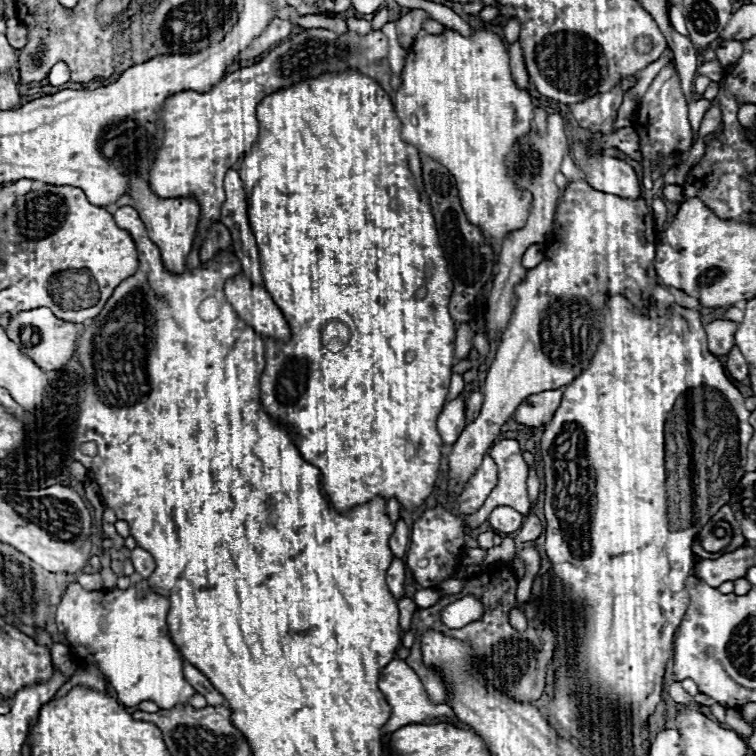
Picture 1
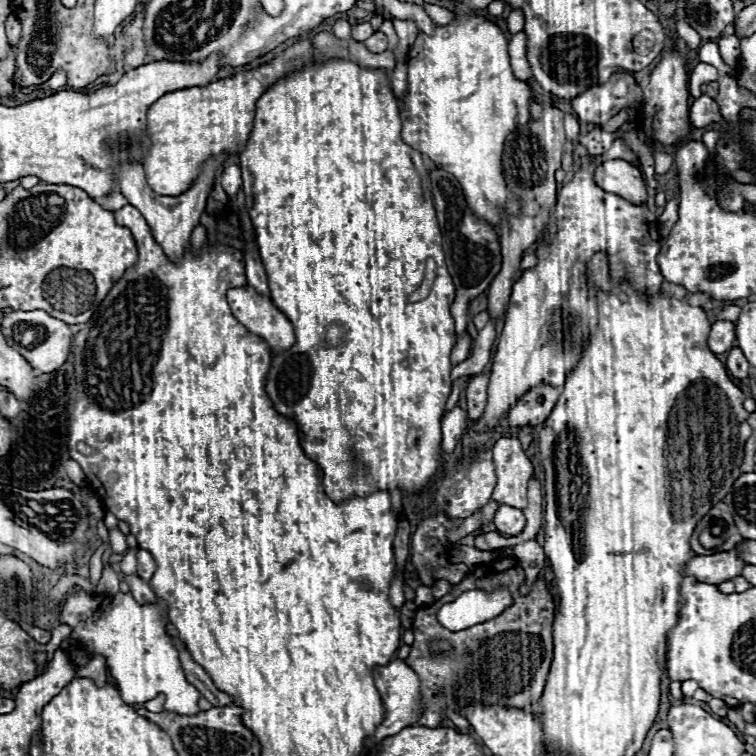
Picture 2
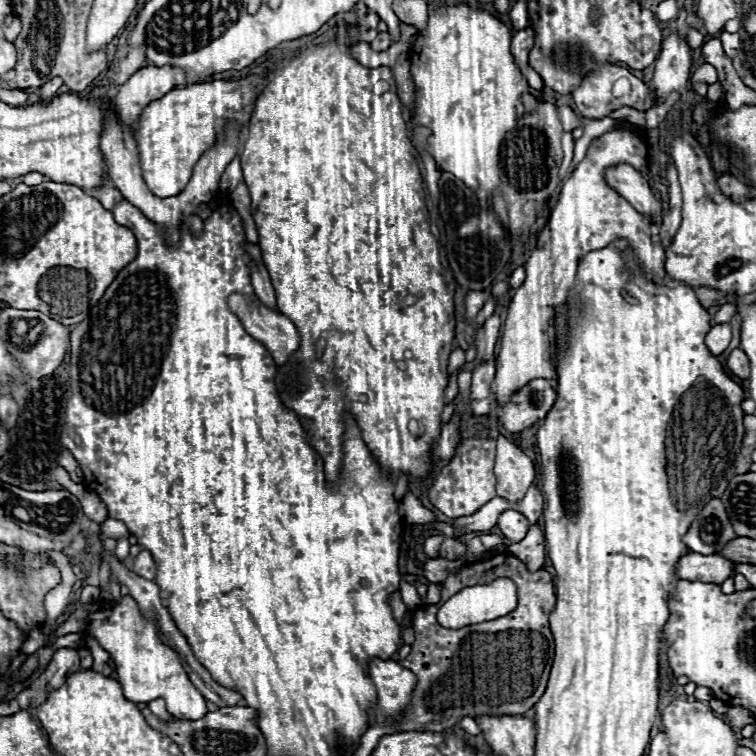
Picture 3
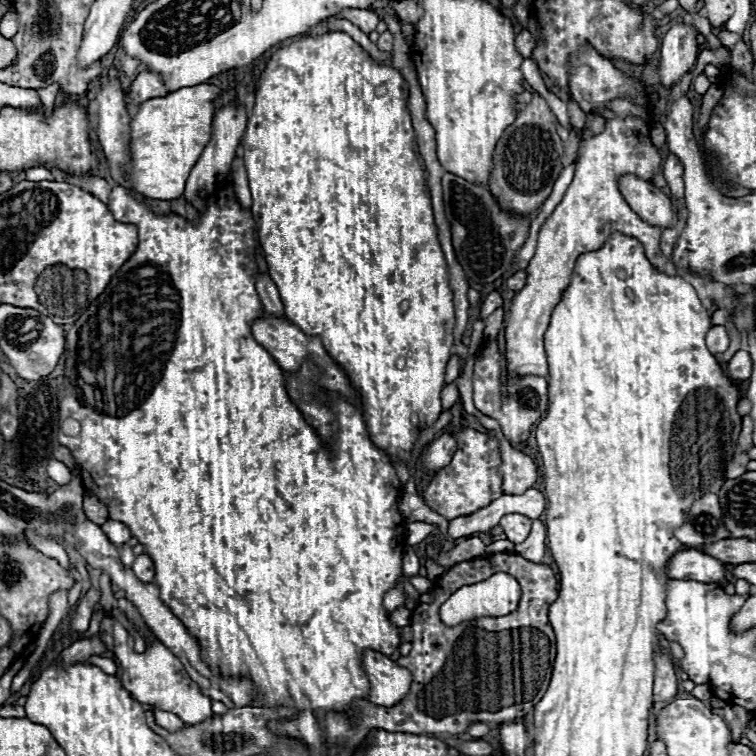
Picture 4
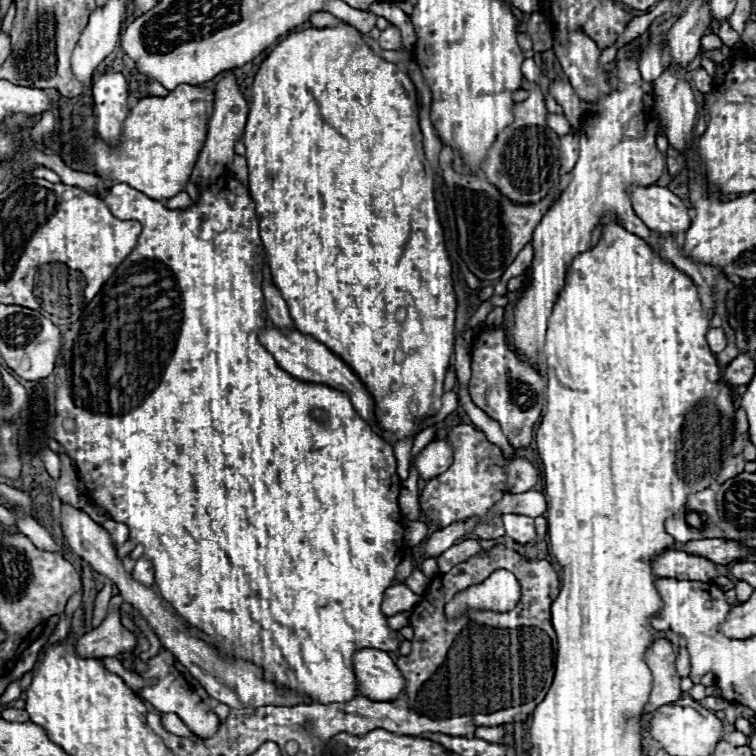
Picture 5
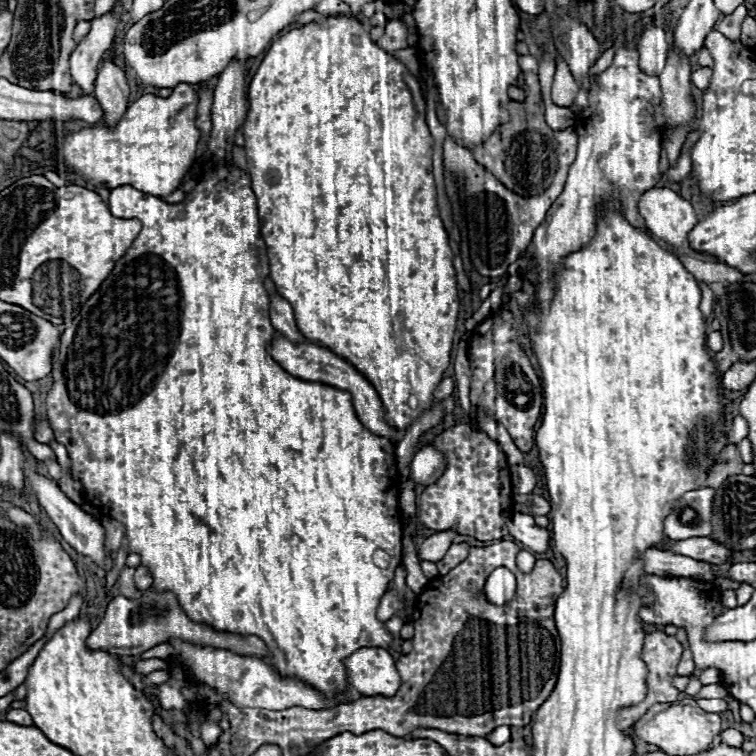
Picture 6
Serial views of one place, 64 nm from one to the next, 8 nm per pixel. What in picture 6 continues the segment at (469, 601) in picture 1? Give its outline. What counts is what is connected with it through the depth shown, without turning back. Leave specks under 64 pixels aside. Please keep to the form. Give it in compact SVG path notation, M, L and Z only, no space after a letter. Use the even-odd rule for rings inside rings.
M496 568L486 580L482 594L489 602L504 604L516 592L516 578L506 568Z

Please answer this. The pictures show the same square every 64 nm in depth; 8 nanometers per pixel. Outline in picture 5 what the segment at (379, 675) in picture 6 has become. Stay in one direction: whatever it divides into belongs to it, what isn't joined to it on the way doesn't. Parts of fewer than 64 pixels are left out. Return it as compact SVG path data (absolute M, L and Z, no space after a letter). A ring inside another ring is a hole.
M362 648L352 656L354 676L360 686L360 694L370 700L394 700L406 680L384 650Z

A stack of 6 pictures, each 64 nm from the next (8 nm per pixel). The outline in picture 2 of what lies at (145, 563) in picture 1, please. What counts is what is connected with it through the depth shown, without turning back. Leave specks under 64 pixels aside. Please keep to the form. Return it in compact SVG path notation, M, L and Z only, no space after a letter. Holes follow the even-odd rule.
M140 548L136 552L136 558L138 558L138 570L136 570L136 574L142 576L142 580L148 582L152 578L152 574L156 572L156 562L154 562L154 558L152 558L150 552L140 550Z

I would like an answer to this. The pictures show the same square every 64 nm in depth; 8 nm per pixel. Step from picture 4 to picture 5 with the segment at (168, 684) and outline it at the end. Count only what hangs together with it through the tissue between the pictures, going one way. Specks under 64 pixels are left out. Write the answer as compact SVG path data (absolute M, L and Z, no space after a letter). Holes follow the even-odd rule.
M160 652L158 656L146 660L146 664L150 666L148 672L142 672L142 678L158 678L156 684L150 684L146 688L142 688L138 694L142 700L150 702L156 710L160 712L176 712L184 724L198 736L202 738L210 738L218 732L218 716L212 712L212 698L206 694L206 690L186 672L186 668L170 654L170 652Z

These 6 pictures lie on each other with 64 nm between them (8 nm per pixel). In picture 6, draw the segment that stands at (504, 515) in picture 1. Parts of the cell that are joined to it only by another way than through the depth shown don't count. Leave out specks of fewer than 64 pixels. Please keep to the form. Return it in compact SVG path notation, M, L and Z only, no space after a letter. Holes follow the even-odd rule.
M514 514L510 520L508 520L508 528L510 528L510 534L522 542L526 548L530 548L532 552L538 552L538 554L544 554L548 548L550 548L550 530L548 528L540 528L536 526L534 518L532 516L526 516L526 514Z

